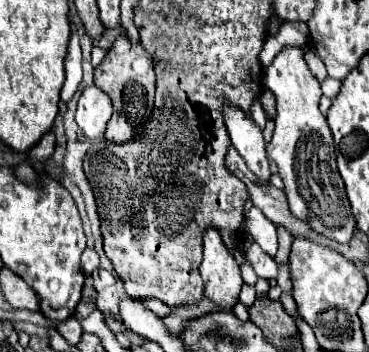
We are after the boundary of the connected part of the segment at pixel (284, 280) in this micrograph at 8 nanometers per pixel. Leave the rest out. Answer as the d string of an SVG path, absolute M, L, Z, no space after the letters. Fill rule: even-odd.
M286 262L286 264L280 264L280 272L278 272L278 278L276 278L276 282L278 282L278 286L282 288L282 290L292 290L292 280L290 280L290 268L288 268L290 264Z

